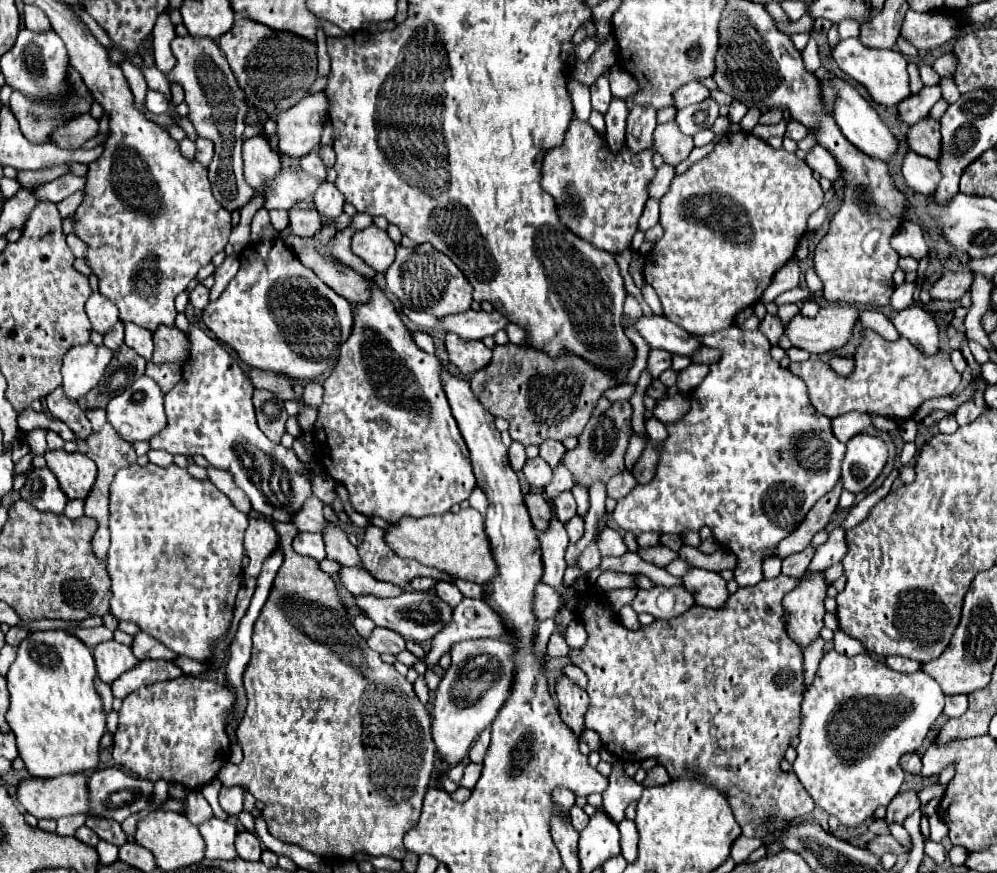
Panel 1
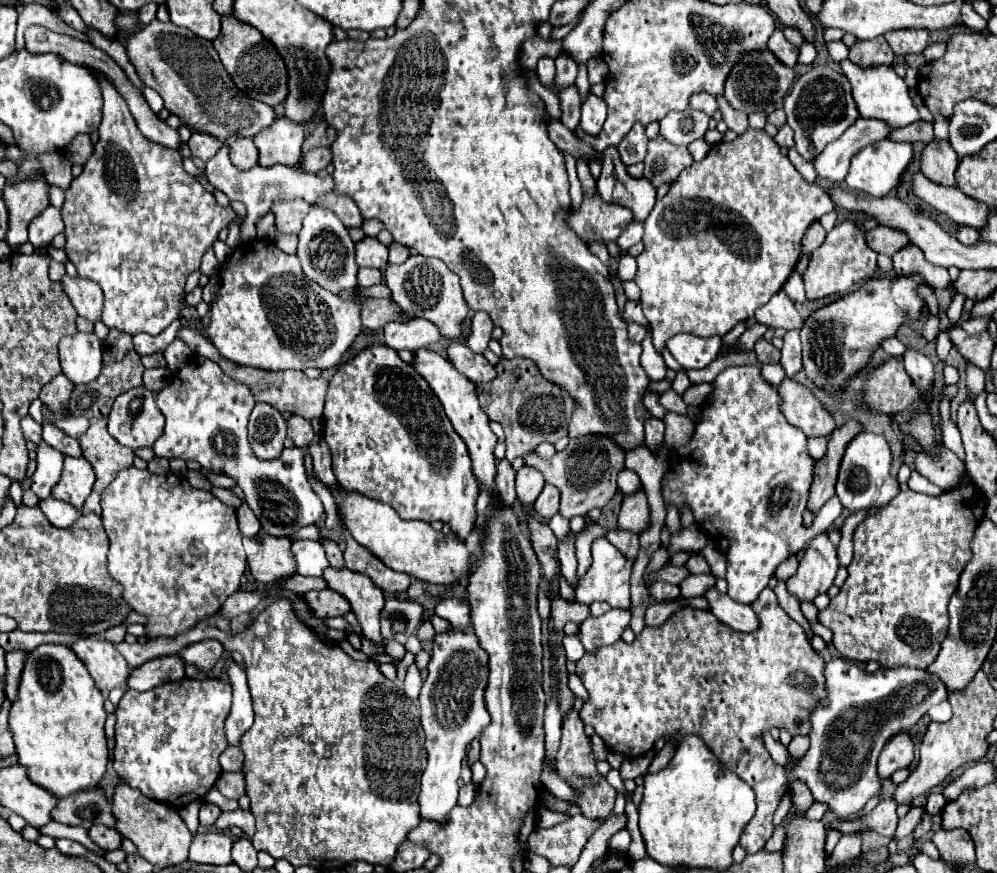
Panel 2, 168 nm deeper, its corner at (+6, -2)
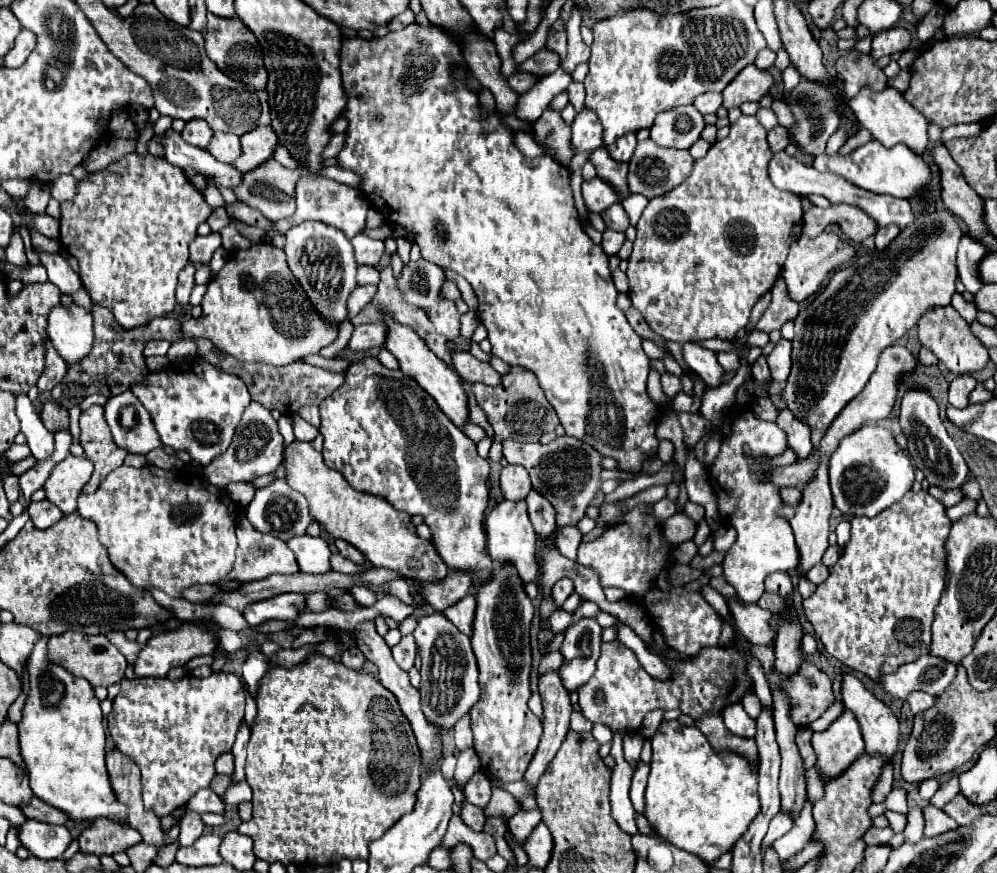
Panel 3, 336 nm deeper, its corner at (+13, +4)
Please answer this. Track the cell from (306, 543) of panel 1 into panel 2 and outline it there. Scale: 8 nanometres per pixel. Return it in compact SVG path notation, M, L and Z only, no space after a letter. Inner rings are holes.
M309 539L293 541L291 553L297 561L299 575L319 577L319 575L323 575L323 569L329 565L325 551L323 551L323 545L319 541L309 541Z

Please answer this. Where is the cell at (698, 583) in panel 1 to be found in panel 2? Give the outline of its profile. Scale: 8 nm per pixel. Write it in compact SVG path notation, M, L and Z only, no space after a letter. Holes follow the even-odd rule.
M715 587L707 589L703 597L709 603L709 611L719 621L723 621L725 625L733 627L735 631L749 633L749 631L755 631L757 629L759 619L757 619L757 615L753 613L753 609L749 605L743 605L743 603L737 603L737 601L729 599L729 595L719 593Z

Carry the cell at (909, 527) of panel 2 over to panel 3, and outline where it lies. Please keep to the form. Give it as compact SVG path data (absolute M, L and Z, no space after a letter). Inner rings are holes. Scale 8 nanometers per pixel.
M910 491L898 505L892 505L874 519L852 517L852 537L840 559L830 567L830 577L816 587L814 595L804 599L804 613L826 651L846 667L870 677L874 683L880 683L884 675L896 673L900 665L930 653L930 625L946 577L944 541L952 525L944 511L944 505L926 491Z

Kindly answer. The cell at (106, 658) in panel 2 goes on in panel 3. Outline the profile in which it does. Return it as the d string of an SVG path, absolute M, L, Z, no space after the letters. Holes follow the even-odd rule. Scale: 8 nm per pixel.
M70 631L70 633L62 633L62 637L50 637L48 661L64 667L74 677L84 677L92 687L98 687L98 685L108 687L112 683L120 683L126 669L126 659L106 639L106 635L86 635L82 631Z

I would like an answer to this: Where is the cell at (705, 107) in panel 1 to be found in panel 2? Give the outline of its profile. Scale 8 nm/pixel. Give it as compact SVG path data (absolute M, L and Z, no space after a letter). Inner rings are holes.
M695 109L671 111L661 121L661 135L673 145L689 145L691 141L705 135L709 115Z

